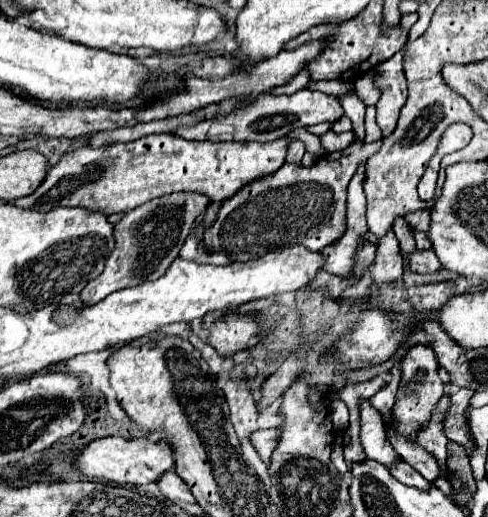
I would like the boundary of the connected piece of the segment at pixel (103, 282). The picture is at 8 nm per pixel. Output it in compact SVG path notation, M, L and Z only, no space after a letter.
M170 193L124 213L124 217L114 225L116 247L106 259L102 275L98 275L84 287L84 291L80 293L80 301L84 305L96 305L114 291L136 287L146 279L154 281L162 277L178 257L194 219L208 207L208 203L210 201L198 193Z

